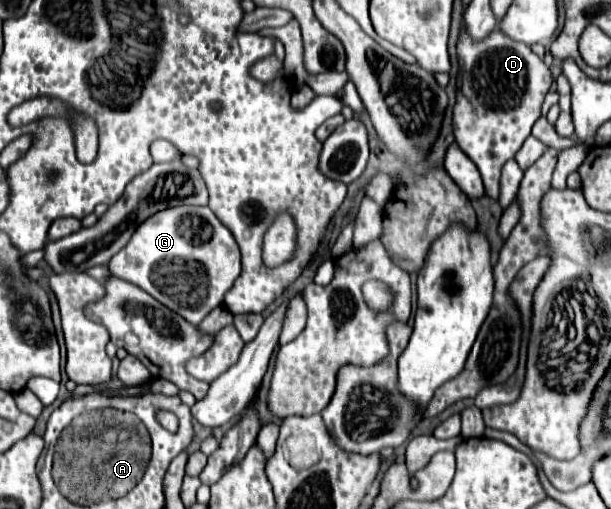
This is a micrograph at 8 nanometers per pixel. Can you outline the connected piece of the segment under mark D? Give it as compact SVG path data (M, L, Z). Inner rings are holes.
M464 20L460 26L456 54L458 54L458 90L456 90L456 104L452 110L454 136L460 148L466 152L466 156L478 166L482 180L484 180L486 194L490 198L498 198L500 196L500 170L506 160L514 158L522 142L530 136L534 122L542 116L540 110L552 86L552 72L544 64L544 60L530 50L528 44L508 38L500 30L494 30L494 34L488 34L482 40L474 40L466 32Z

